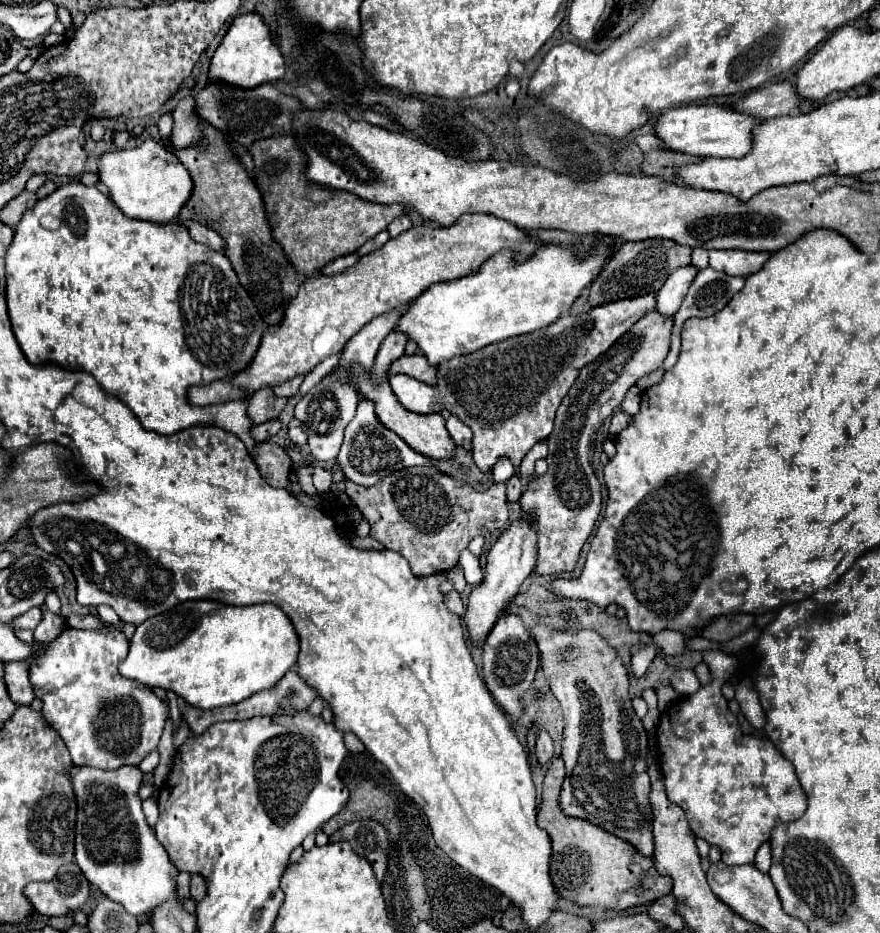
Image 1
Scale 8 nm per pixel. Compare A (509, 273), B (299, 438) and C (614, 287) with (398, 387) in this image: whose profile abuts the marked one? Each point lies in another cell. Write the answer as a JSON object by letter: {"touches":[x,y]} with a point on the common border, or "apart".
{"A":{"touches":[501,340]},"B":"apart","C":{"touches":[624,298]}}

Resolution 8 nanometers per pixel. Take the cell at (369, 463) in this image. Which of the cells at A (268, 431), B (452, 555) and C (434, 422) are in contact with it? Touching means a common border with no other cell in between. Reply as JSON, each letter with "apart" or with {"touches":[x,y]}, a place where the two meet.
{"A":"apart","B":{"touches":[388,474]},"C":{"touches":[393,430]}}

